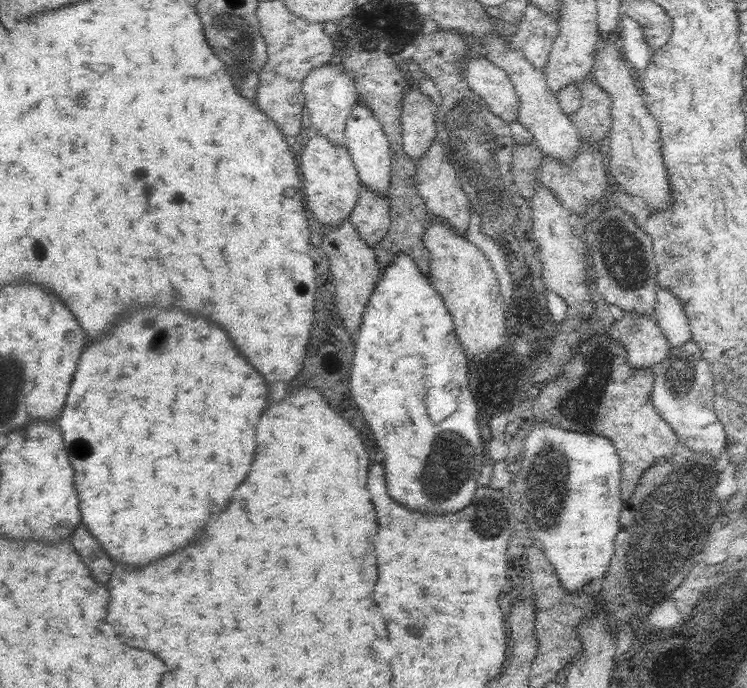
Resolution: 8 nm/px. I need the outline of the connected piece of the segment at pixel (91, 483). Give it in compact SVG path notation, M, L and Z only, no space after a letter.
M146 308L134 312L132 316L122 318L100 344L94 342L84 348L78 360L78 370L74 374L68 402L62 410L58 424L64 434L64 448L76 476L74 484L80 498L82 522L100 540L100 546L114 562L126 562L128 566L140 568L150 562L156 562L166 554L186 548L188 544L192 544L192 540L196 542L204 534L206 524L216 520L216 516L222 510L226 510L226 506L230 504L230 494L246 478L252 466L254 452L256 452L254 434L256 434L258 420L266 408L266 400L268 400L268 388L260 372L256 372L256 368L252 368L244 360L244 356L240 356L240 352L228 340L226 332L218 324L212 324L210 320L204 320L200 316L190 316L186 312L174 312L170 308L168 310Z

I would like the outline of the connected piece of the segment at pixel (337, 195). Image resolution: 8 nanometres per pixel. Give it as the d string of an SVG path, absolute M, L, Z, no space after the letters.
M312 131L306 137L306 147L297 159L306 207L312 210L315 219L325 228L340 226L355 209L363 187L347 146L332 144L325 136Z

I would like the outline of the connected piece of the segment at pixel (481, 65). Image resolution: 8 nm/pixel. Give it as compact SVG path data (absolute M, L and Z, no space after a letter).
M481 57L464 64L463 77L468 86L479 94L496 117L507 123L519 120L519 98L510 77L491 60Z

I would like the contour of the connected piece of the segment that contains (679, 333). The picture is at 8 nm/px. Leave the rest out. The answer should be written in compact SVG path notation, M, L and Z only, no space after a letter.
M657 285L655 320L672 347L682 346L691 338L688 316L679 298L667 288Z

